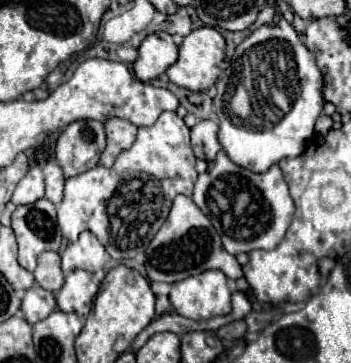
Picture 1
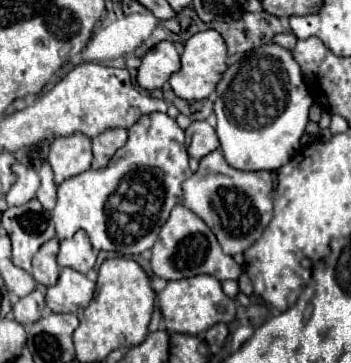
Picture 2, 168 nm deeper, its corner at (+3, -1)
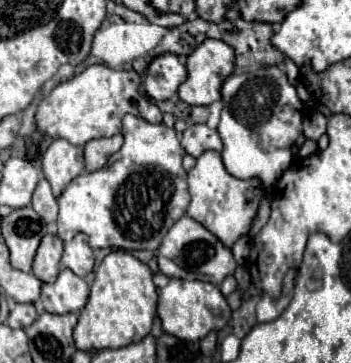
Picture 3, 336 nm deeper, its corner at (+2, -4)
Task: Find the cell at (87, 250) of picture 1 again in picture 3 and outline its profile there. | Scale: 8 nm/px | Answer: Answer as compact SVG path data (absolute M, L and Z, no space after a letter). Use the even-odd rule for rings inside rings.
M78 233L70 243L64 245L62 265L72 269L78 277L86 277L94 269L94 255L92 249L88 247L86 235Z

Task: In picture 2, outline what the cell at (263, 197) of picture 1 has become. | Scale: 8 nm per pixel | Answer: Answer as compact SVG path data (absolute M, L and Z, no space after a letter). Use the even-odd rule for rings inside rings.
M221 148L199 162L199 170L183 182L183 204L193 210L217 236L225 254L233 256L251 248L273 218L273 176L271 172L235 170L223 158Z

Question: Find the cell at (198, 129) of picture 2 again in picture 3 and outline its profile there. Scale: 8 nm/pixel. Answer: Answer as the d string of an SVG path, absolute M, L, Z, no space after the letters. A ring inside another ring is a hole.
M190 125L182 133L182 147L192 157L200 157L208 149L222 151L222 139L218 131L210 129L208 125Z

